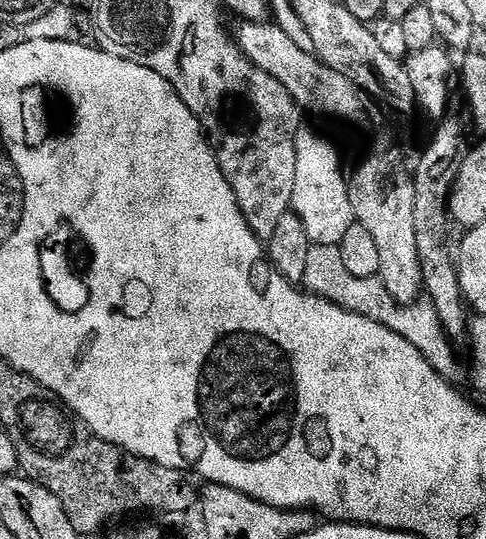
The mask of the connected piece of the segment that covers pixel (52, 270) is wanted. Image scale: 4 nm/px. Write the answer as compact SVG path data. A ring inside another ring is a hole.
M68 218L62 219L60 224L60 242L56 252L46 252L46 240L50 238L50 234L58 228L58 224L54 224L54 228L50 228L50 232L46 232L46 236L42 236L42 240L38 243L38 265L40 266L40 278L42 279L42 292L46 296L46 300L50 300L50 308L54 308L54 312L59 312L61 316L82 316L82 312L86 312L86 308L90 308L90 299L94 297L92 291L92 281L94 280L94 244L90 244L90 240L86 240L86 235L78 229L78 224L74 224L74 220Z

